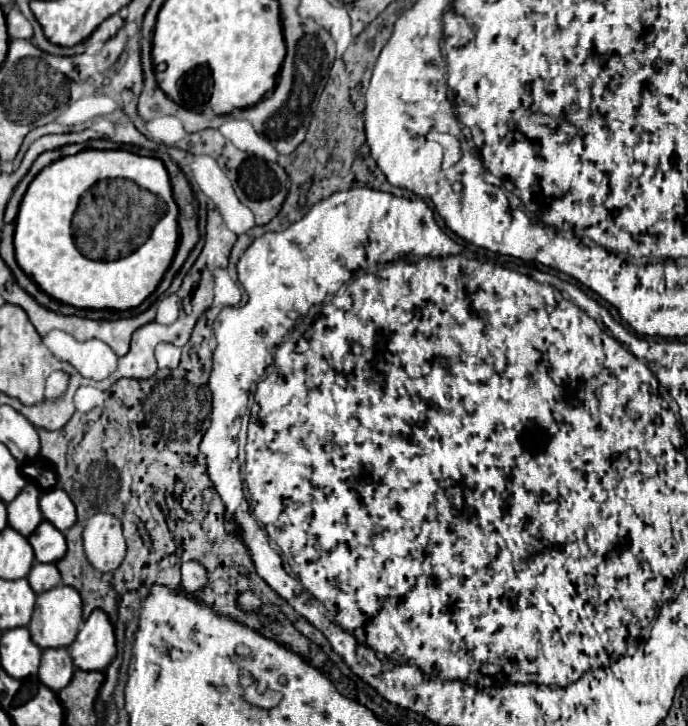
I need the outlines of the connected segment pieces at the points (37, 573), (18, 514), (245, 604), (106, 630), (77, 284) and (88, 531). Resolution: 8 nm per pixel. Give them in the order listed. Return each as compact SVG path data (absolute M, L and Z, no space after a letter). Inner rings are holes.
M35 562L29 576L29 586L33 588L35 594L41 594L45 590L51 590L55 588L59 582L61 582L61 574L57 570L55 564L41 564L41 562Z
M29 482L17 498L7 504L7 522L23 536L29 536L43 522L39 510L39 488L35 484Z
M243 592L243 594L239 596L239 604L241 604L241 608L245 608L245 610L255 610L255 608L261 606L261 598L255 596L253 592Z
M95 610L81 626L75 642L67 648L75 668L103 672L115 660L115 634L105 612Z
M83 150L45 166L29 184L15 218L17 264L47 296L75 308L137 308L161 282L175 256L177 240L177 206L171 196L169 174L163 162L157 158L137 156L127 150ZM107 178L127 178L137 182L141 188L161 196L167 204L167 214L159 224L153 226L147 242L131 244L129 254L119 254L115 260L89 260L83 258L73 244L71 218L81 194L99 180Z
M111 514L91 516L83 530L83 546L87 560L99 572L111 572L119 568L125 558L121 522Z

